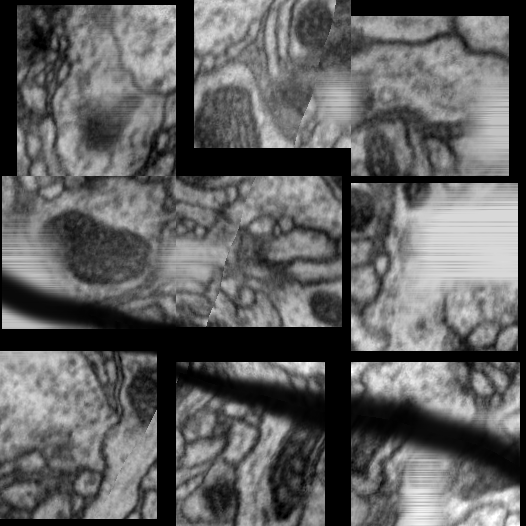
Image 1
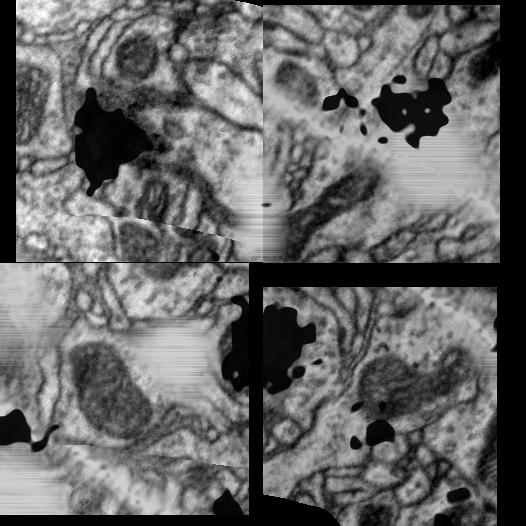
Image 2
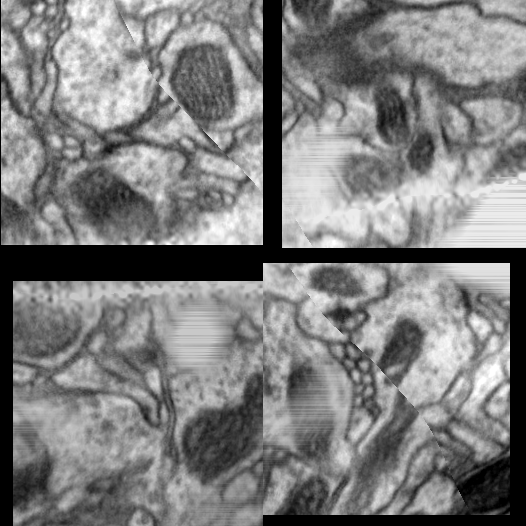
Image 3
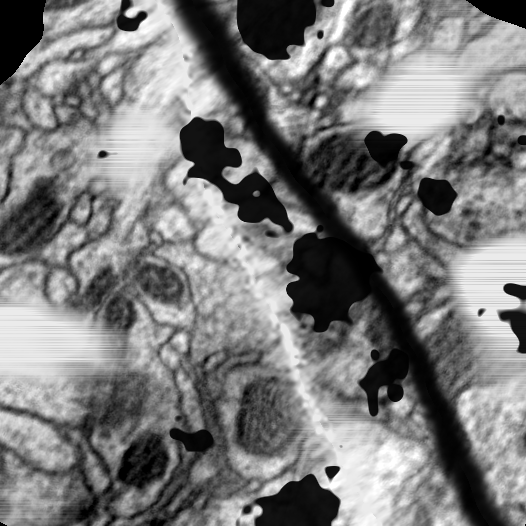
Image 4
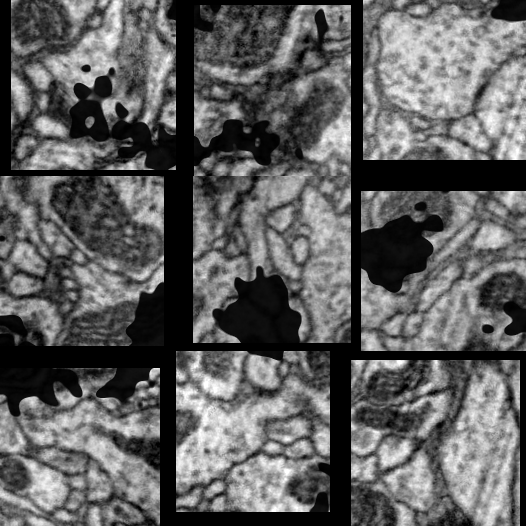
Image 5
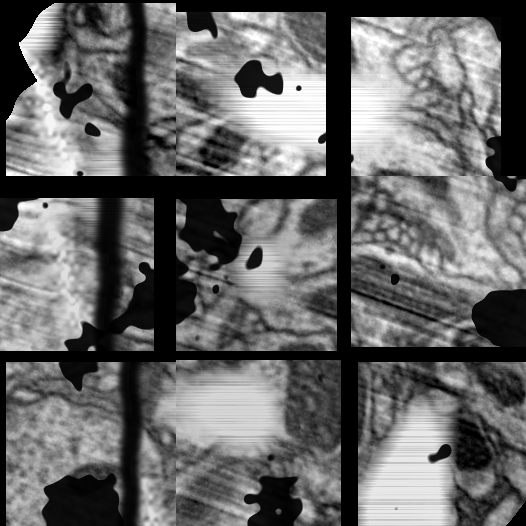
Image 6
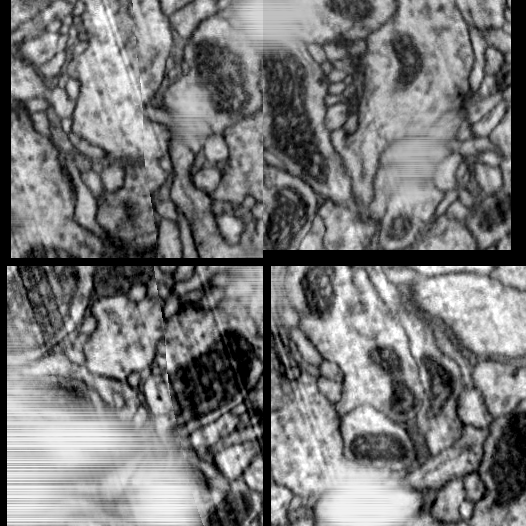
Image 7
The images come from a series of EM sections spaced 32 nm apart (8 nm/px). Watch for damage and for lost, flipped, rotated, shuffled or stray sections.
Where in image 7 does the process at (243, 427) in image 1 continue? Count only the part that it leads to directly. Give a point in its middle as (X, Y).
(257, 477)

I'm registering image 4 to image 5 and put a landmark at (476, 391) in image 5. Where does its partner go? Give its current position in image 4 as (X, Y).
(61, 389)

